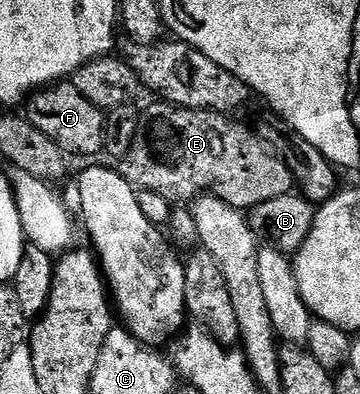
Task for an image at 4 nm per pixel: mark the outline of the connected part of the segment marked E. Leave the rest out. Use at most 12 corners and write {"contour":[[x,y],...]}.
{"contour":[[154,101],[120,170],[138,191],[240,212],[294,174],[228,115]]}

